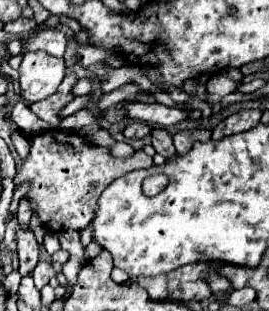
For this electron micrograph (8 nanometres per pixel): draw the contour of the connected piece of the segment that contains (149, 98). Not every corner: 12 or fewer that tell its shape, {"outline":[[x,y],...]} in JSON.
{"outline":[[127,83],[99,99],[99,109],[125,99],[155,103],[155,95]]}

